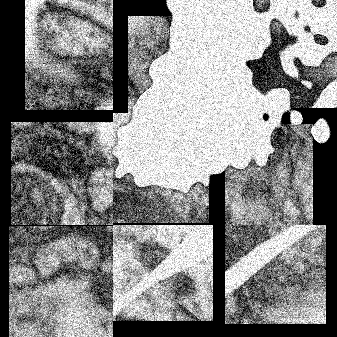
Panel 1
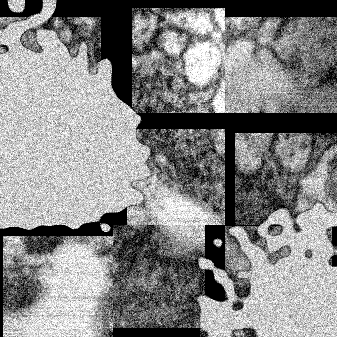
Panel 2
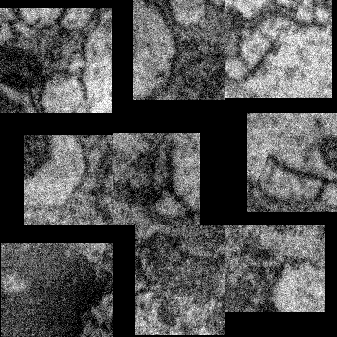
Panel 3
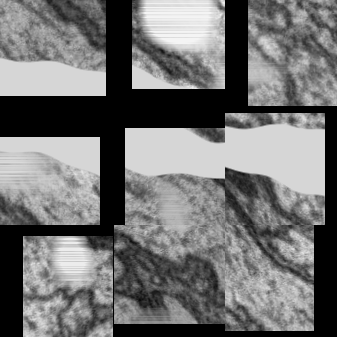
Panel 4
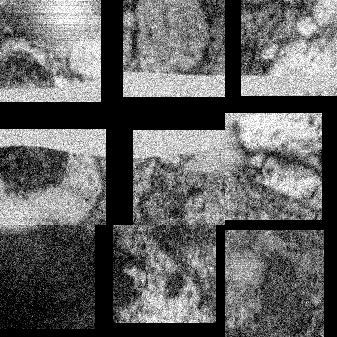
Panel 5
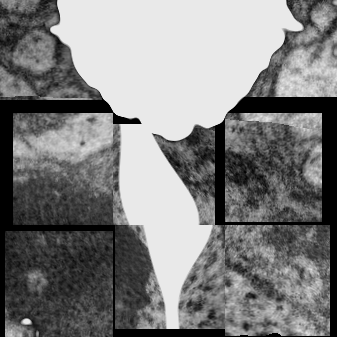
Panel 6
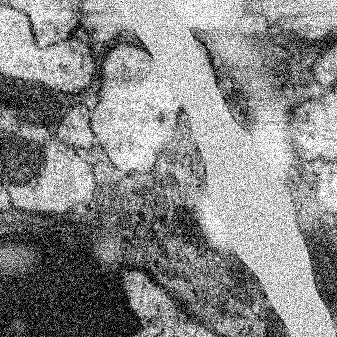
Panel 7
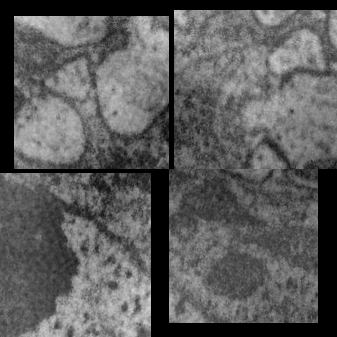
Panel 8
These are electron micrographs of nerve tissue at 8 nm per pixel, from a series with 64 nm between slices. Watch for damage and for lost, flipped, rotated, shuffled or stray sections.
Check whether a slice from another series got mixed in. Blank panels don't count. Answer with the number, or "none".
4

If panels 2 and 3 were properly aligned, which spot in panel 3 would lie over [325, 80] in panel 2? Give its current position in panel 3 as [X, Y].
[20, 27]

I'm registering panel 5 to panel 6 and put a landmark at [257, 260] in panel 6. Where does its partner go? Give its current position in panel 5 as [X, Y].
[207, 251]

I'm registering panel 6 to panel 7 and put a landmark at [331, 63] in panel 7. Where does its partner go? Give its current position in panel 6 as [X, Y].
[336, 11]

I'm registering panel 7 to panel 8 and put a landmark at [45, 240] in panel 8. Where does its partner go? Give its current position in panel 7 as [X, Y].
[109, 300]

